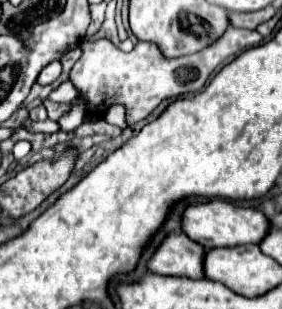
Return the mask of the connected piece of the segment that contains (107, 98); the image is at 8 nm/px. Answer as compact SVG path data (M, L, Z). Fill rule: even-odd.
M228 27L224 35L206 49L194 55L168 59L160 53L156 43L150 41L138 41L130 53L120 51L108 39L82 41L82 57L76 61L70 73L70 81L80 89L78 105L70 113L60 117L58 123L62 125L62 131L74 131L78 125L82 125L86 115L104 113L110 105L122 103L128 109L128 125L134 125L146 119L164 99L172 99L184 93L198 93L216 71L216 67L220 67L226 59L240 55L244 49L256 47L260 43L262 35L258 31Z

